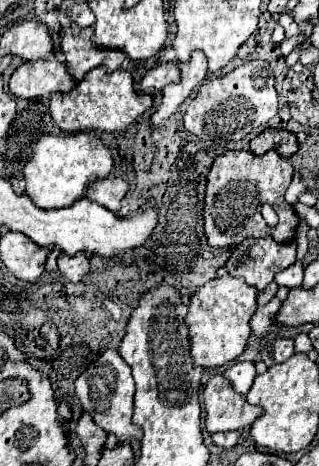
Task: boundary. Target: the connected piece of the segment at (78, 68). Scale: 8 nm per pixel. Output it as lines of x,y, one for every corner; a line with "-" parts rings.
77,24
69,26
63,34
61,50
65,54
67,68
75,80
81,80
89,70
97,66
105,66
109,72
121,68
123,60
127,58
121,54
121,50
111,50
111,48
101,48
91,42
93,28
81,28

